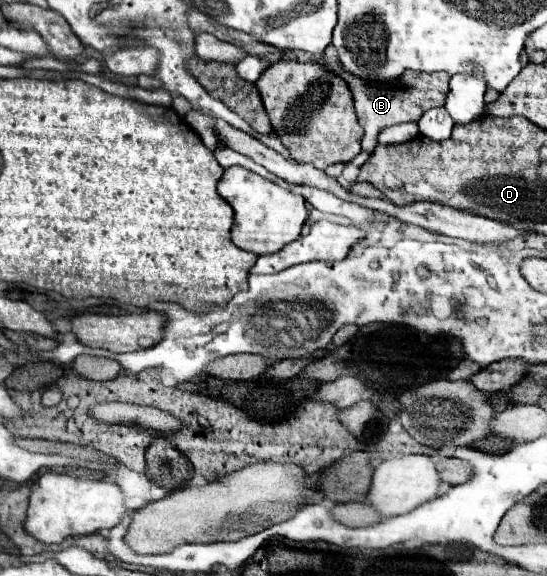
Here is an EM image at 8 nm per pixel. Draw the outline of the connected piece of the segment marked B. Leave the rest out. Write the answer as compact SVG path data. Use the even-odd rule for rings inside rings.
M319 58L317 64L325 66L329 72L337 74L339 78L343 78L349 84L349 90L355 98L355 112L359 118L361 128L365 130L363 138L361 138L361 146L367 152L373 152L377 146L377 136L383 128L395 126L395 124L403 124L403 122L417 122L425 110L435 108L435 106L443 106L447 100L447 90L449 90L449 80L451 76L445 72L437 72L437 74L419 74L419 72L403 72L403 76L399 80L391 82L367 82L363 78L357 78L355 74L347 72L339 60L335 62L327 62L325 58Z

